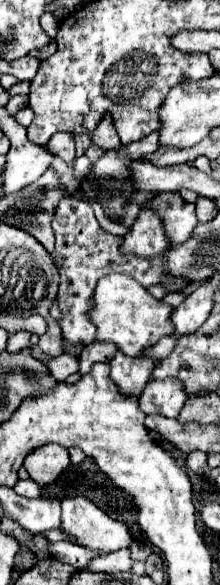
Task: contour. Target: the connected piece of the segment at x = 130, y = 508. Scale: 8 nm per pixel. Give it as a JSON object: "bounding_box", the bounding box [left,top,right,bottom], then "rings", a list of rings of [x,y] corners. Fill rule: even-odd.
{"bounding_box":[41,464,141,538],"rings":[[[71,464],[71,466],[61,474],[61,478],[57,478],[53,484],[41,488],[41,496],[43,496],[43,498],[53,498],[53,500],[63,500],[63,498],[67,498],[67,496],[77,496],[77,494],[81,494],[81,496],[89,498],[93,504],[101,506],[101,510],[107,512],[109,516],[121,520],[127,528],[131,528],[131,532],[133,532],[135,538],[141,536],[141,530],[137,528],[137,514],[135,514],[137,508],[133,506],[131,498],[129,498],[127,494],[123,494],[103,472],[99,474],[99,470],[95,470],[95,472],[81,472],[81,464],[77,464],[77,466]]]}

